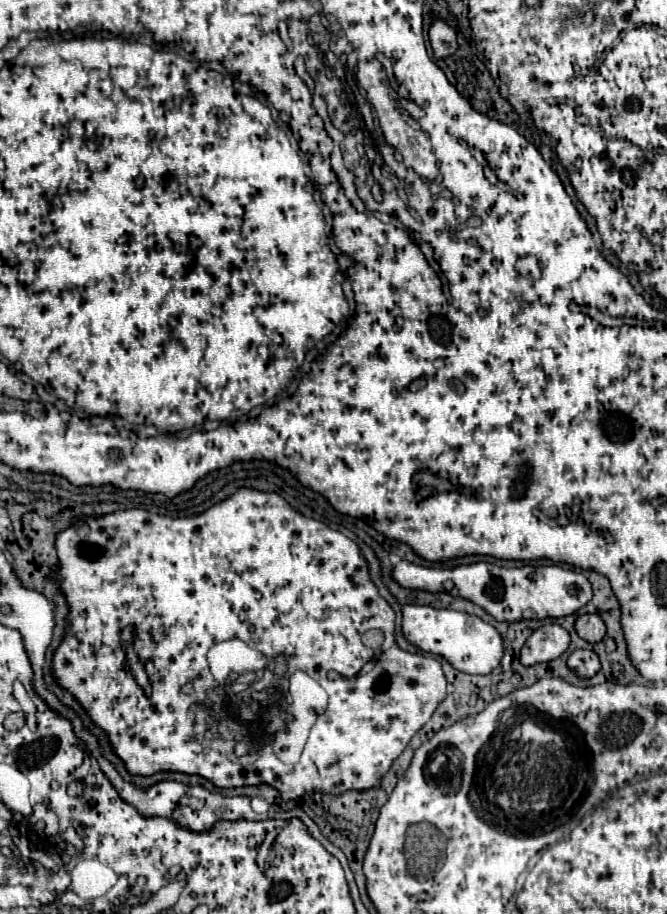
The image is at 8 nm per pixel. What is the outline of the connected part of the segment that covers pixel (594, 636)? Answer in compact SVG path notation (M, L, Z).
M592 613L592 615L580 615L576 619L576 623L574 623L574 629L576 629L578 637L584 639L584 641L588 641L588 643L598 643L606 635L604 621L596 613Z

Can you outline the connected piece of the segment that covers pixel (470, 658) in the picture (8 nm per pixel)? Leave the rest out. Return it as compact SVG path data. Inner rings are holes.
M404 605L402 607L402 633L404 637L416 645L418 649L444 657L454 669L472 675L486 675L498 667L504 645L498 631L478 619L476 615L468 615L462 611L450 609L434 609L424 605Z

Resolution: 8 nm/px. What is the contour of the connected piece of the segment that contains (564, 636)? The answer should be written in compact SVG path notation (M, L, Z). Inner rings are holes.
M544 625L536 629L528 641L524 643L520 651L520 663L526 667L536 665L536 663L548 663L552 659L558 659L570 645L570 635L564 627L560 625Z

